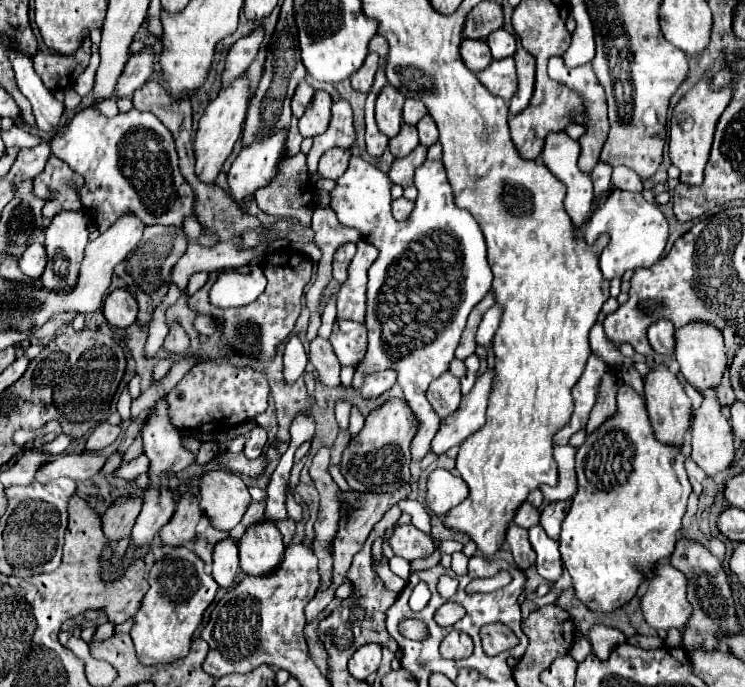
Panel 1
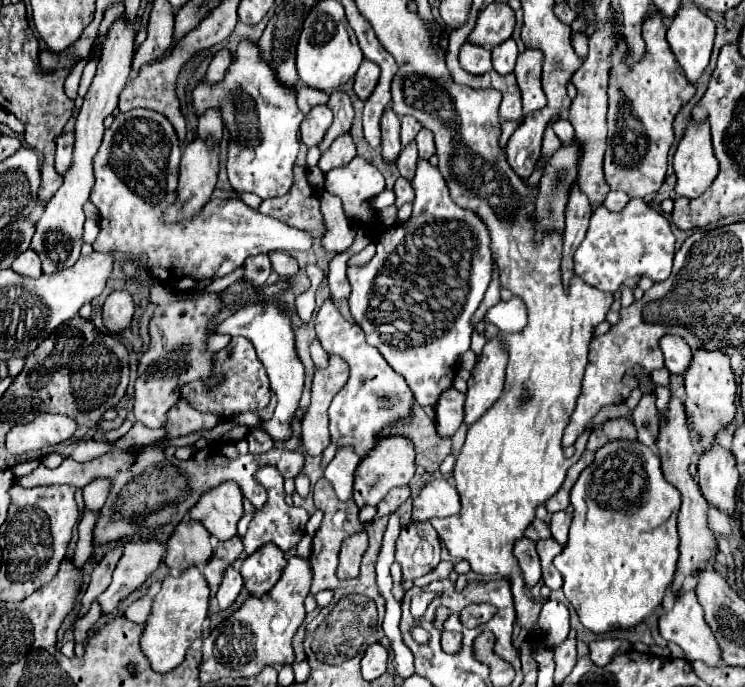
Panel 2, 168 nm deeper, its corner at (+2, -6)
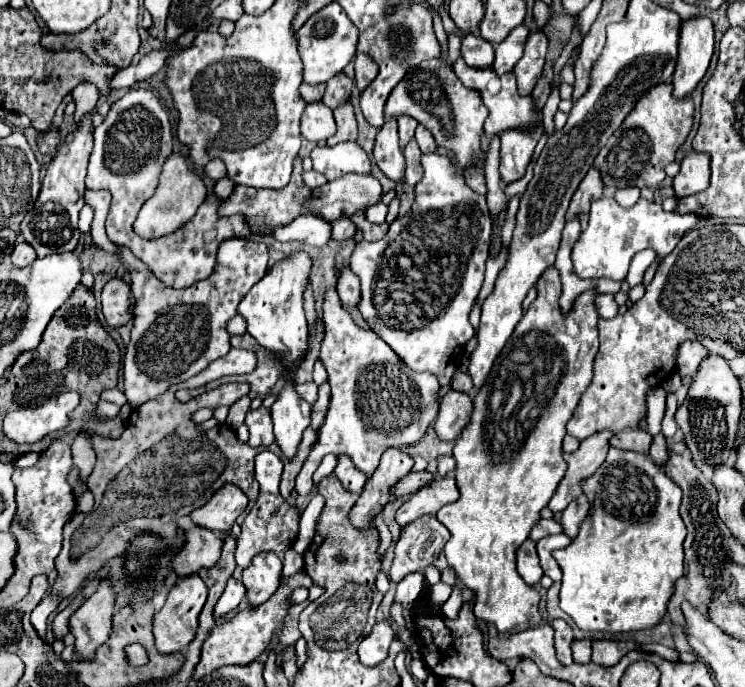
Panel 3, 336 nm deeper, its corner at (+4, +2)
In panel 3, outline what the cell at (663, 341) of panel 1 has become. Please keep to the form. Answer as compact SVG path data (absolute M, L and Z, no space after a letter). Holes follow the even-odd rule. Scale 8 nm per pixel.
M685 340L677 350L677 372L681 376L695 376L701 360L709 352L695 340Z

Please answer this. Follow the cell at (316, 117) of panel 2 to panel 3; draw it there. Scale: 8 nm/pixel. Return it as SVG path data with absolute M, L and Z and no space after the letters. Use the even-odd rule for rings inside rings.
M323 102L307 104L301 116L301 134L311 142L323 142L335 132L333 110Z

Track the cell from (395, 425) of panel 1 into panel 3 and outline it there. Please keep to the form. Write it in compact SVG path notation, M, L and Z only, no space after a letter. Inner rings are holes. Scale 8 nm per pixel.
M399 448L385 450L379 466L375 468L373 476L367 478L367 484L365 484L359 500L355 502L355 506L349 512L355 528L369 526L369 520L375 518L377 510L381 510L389 502L391 486L401 476L411 472L411 468L413 468L413 458L409 454L405 454Z

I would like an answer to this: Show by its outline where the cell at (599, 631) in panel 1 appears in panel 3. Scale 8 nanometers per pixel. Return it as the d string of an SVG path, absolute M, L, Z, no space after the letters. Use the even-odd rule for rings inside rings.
M593 640L591 660L601 666L613 666L633 648L637 648L637 644L631 640Z

